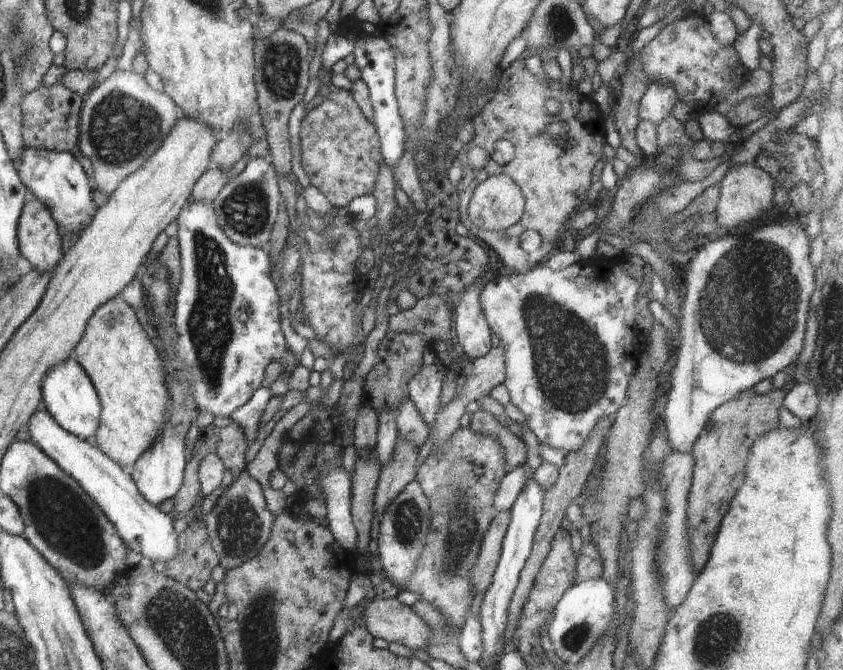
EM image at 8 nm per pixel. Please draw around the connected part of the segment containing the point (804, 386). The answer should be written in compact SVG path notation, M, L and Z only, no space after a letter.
M798 382L786 394L784 406L806 425L817 415L819 401L820 398L812 382Z

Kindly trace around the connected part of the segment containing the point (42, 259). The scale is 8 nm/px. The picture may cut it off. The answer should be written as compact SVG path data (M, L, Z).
M38 198L26 199L25 208L22 210L21 220L18 220L18 244L21 256L27 259L29 268L50 272L52 268L60 265L60 260L65 256L63 248L62 231L53 214Z

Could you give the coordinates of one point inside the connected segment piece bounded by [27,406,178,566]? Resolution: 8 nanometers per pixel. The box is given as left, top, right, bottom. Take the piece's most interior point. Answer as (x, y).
(146, 529)

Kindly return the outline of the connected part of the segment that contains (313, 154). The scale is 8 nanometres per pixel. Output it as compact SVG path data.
M319 72L319 84L326 84L330 92L326 98L308 111L300 125L301 165L308 174L310 184L319 190L337 209L343 209L358 196L372 194L383 156L372 122L366 120L354 102L352 91L333 86L330 76Z

